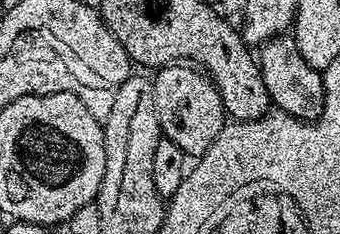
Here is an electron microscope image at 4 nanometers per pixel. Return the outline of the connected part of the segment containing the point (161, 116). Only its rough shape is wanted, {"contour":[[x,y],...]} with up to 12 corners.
{"contour":[[194,64],[153,75],[158,124],[187,156],[220,136],[228,115]]}

